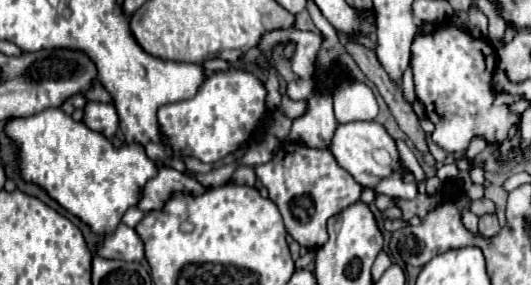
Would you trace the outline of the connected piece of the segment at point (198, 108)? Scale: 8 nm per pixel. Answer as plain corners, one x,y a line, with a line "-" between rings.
241,68
215,72
195,98
163,106
157,116
163,134
169,138
169,146
179,156
195,156
205,164
217,164
245,144
253,130
263,126
263,118
267,116
265,86
255,74

